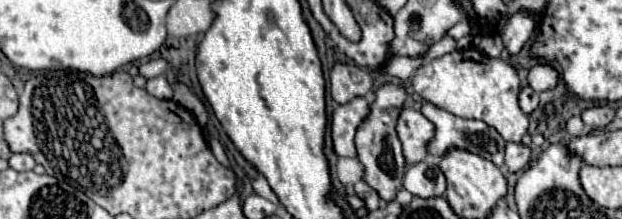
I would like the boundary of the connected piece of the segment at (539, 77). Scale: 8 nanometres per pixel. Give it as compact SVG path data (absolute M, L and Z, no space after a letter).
M540 62L536 66L532 66L532 72L530 72L530 86L536 90L536 92L544 92L544 90L550 90L550 88L556 88L560 76L558 76L558 70L548 64L548 62Z

